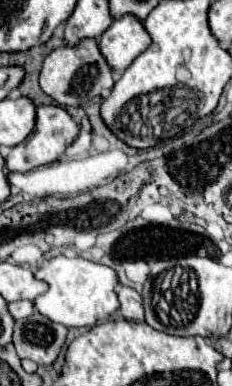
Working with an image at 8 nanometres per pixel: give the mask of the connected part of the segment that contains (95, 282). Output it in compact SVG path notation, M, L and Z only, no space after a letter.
M57 256L57 258L45 260L35 272L35 278L49 284L47 292L33 300L35 310L47 316L51 322L63 324L67 328L95 326L97 322L103 322L119 308L119 300L115 294L115 286L117 286L115 270L103 264L95 264L79 256L75 258Z

